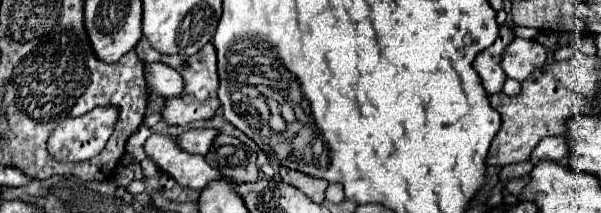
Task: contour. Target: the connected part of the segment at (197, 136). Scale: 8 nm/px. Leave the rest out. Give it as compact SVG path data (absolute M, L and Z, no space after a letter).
M190 129L178 137L182 143L182 149L198 155L206 155L214 143L214 139L220 135L218 129Z

